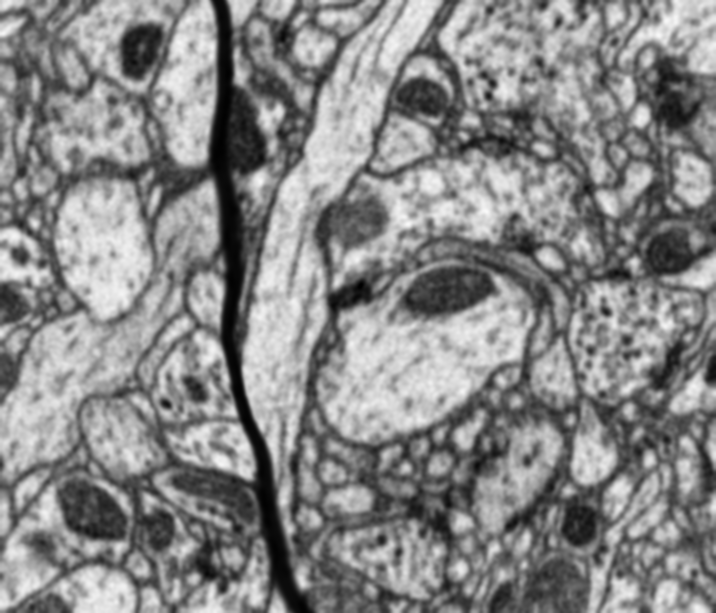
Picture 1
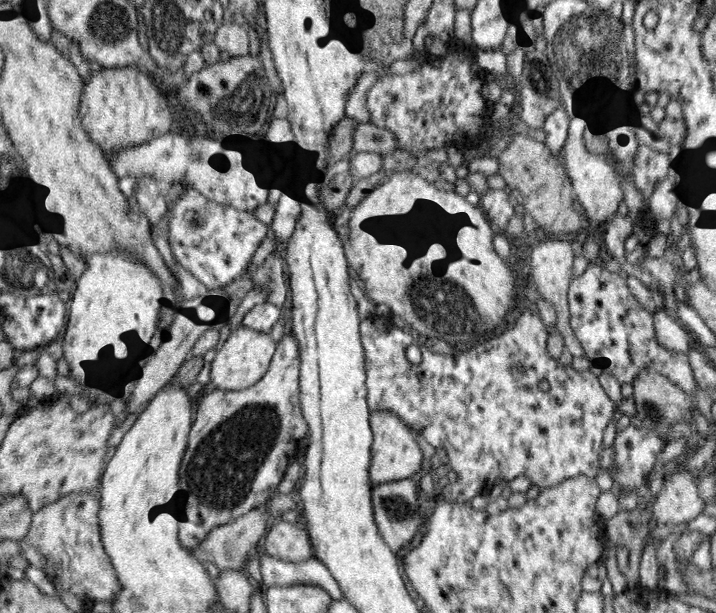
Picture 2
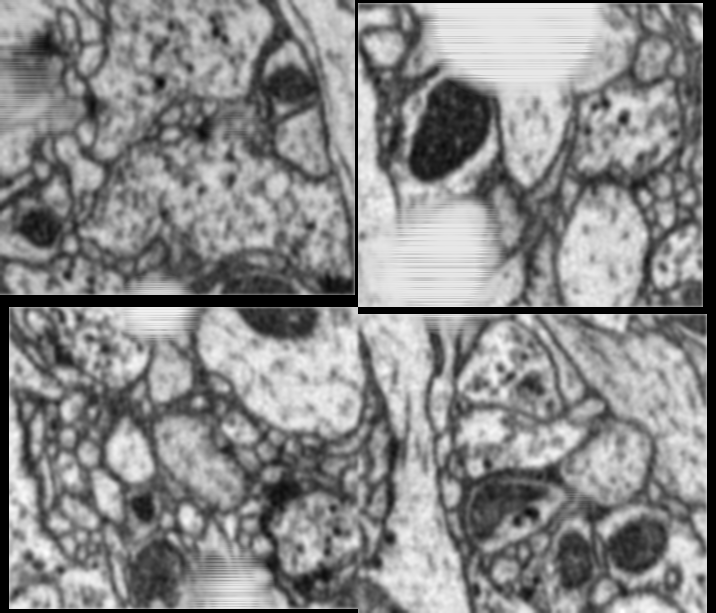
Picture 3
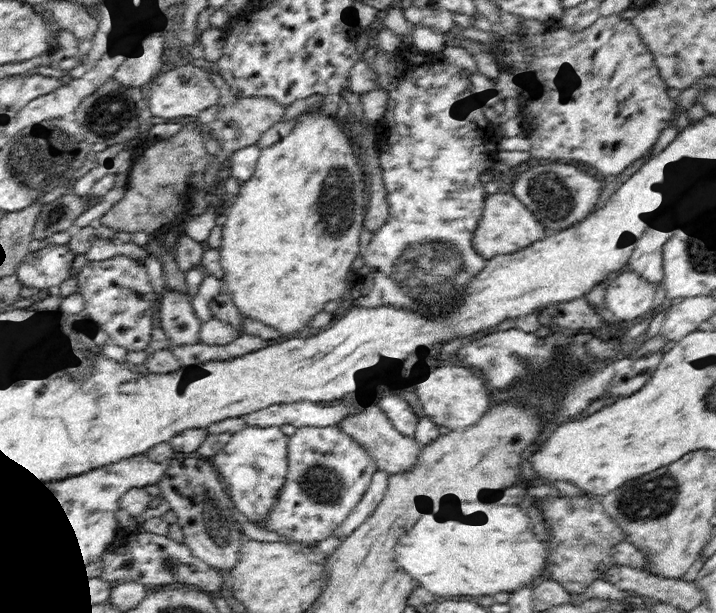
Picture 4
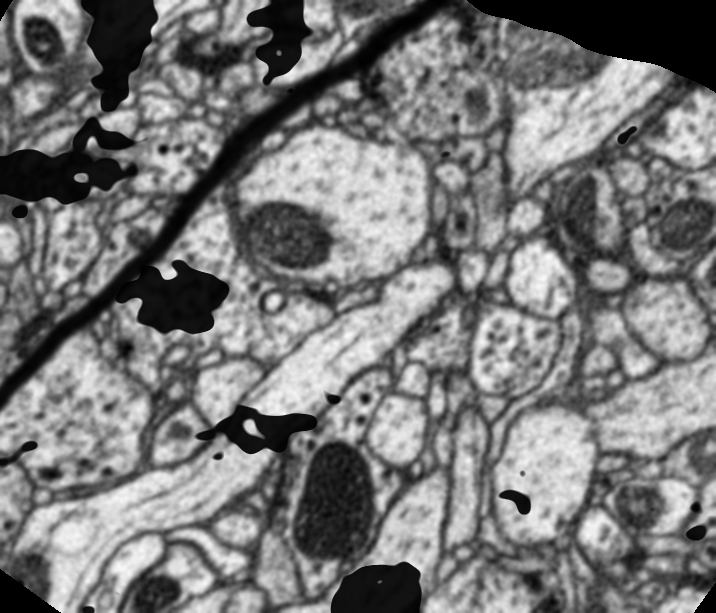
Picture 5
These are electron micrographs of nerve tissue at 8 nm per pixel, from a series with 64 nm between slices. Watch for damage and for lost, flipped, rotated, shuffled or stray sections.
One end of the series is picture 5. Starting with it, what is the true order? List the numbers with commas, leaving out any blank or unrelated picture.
5, 2, 3, 1, 4

